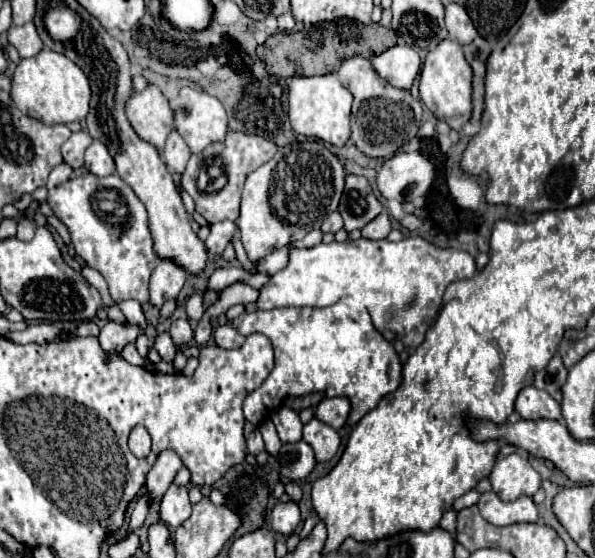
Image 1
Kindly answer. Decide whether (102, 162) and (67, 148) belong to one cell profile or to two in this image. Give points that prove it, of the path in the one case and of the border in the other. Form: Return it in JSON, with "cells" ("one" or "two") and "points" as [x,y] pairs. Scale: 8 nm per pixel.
{"cells":"two","points":[[83,170],[85,152],[87,151],[87,148],[89,148],[89,146],[93,143],[94,139]]}

